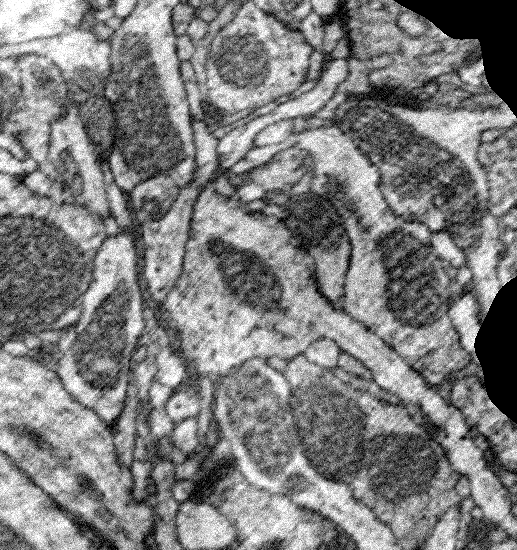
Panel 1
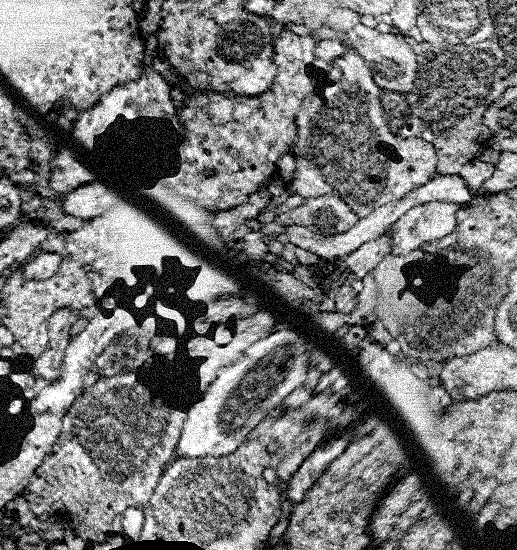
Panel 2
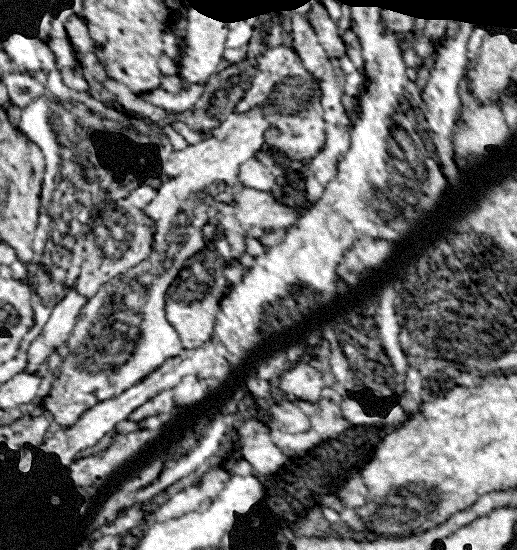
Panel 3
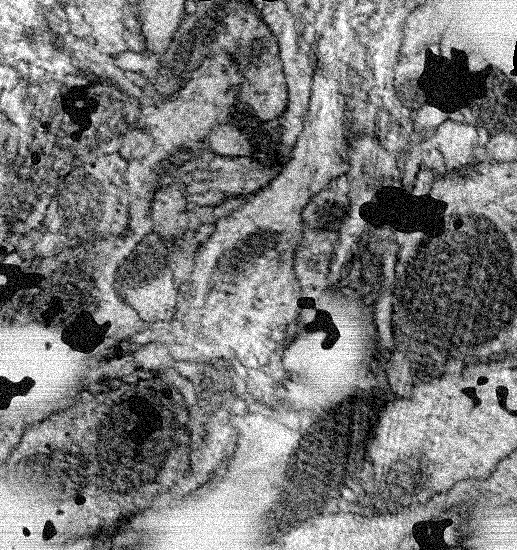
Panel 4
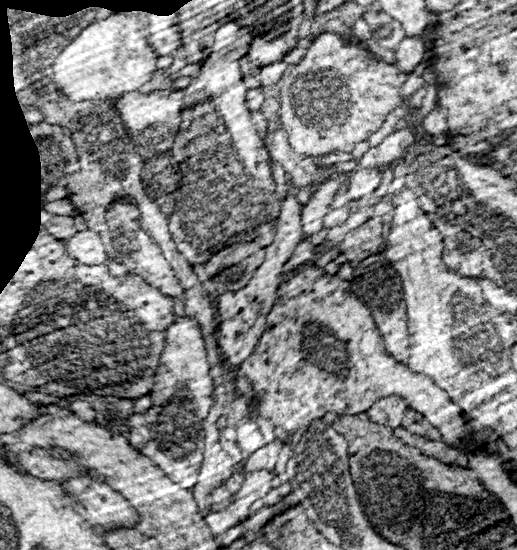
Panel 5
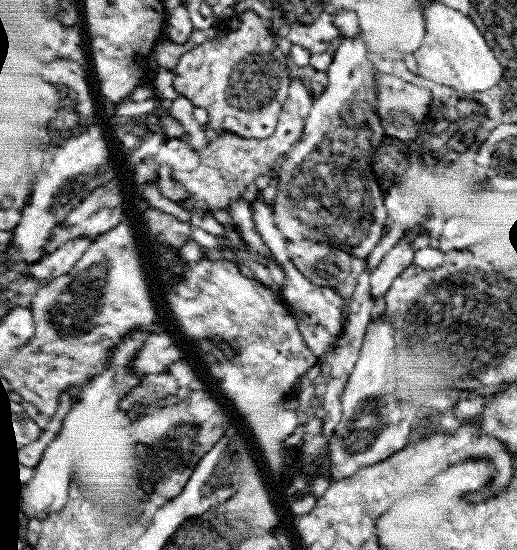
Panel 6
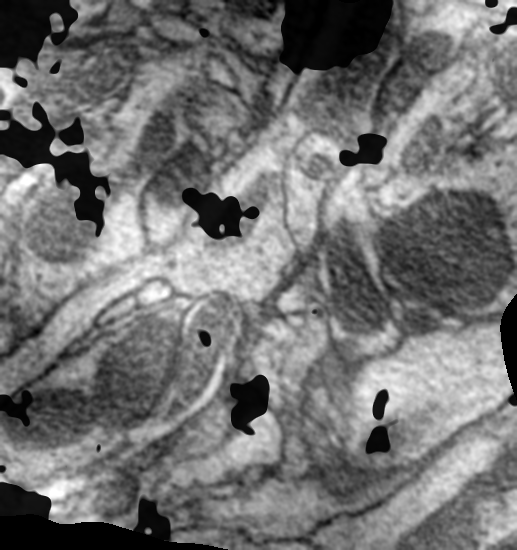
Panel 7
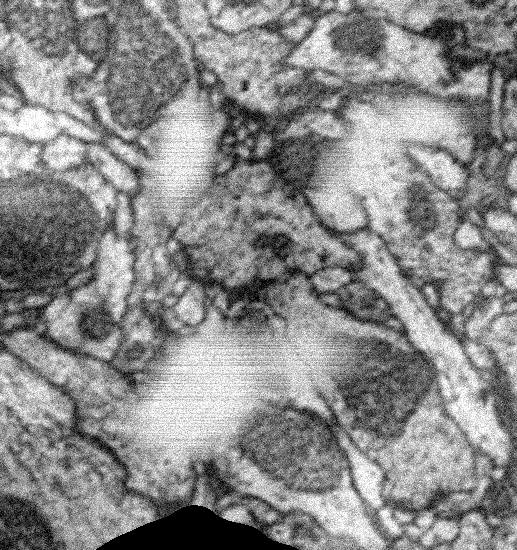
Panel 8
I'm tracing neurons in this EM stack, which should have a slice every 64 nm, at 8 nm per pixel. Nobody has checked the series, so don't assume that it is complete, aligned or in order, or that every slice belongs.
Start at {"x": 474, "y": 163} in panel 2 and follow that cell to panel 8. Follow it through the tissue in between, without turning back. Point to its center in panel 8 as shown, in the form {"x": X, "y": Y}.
{"x": 7, "y": 103}

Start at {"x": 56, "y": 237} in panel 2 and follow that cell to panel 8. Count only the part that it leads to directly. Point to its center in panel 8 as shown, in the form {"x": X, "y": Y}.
{"x": 469, "y": 215}

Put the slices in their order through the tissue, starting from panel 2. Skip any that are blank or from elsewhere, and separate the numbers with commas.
2, 8, 6, 5, 1, 7, 3, 4

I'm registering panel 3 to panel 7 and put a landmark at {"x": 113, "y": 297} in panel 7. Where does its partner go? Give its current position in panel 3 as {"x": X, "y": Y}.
{"x": 147, "y": 395}

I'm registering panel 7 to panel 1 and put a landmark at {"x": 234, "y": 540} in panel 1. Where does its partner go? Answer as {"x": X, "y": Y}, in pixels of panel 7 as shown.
{"x": 229, "y": 457}

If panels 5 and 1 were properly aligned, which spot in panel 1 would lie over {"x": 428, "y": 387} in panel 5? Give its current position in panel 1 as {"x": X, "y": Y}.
{"x": 364, "y": 329}

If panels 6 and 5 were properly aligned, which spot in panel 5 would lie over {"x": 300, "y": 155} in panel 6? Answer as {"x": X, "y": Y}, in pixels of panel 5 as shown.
{"x": 258, "y": 168}

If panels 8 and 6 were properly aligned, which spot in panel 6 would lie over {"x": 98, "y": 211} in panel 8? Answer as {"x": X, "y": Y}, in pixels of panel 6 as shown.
{"x": 398, "y": 320}

